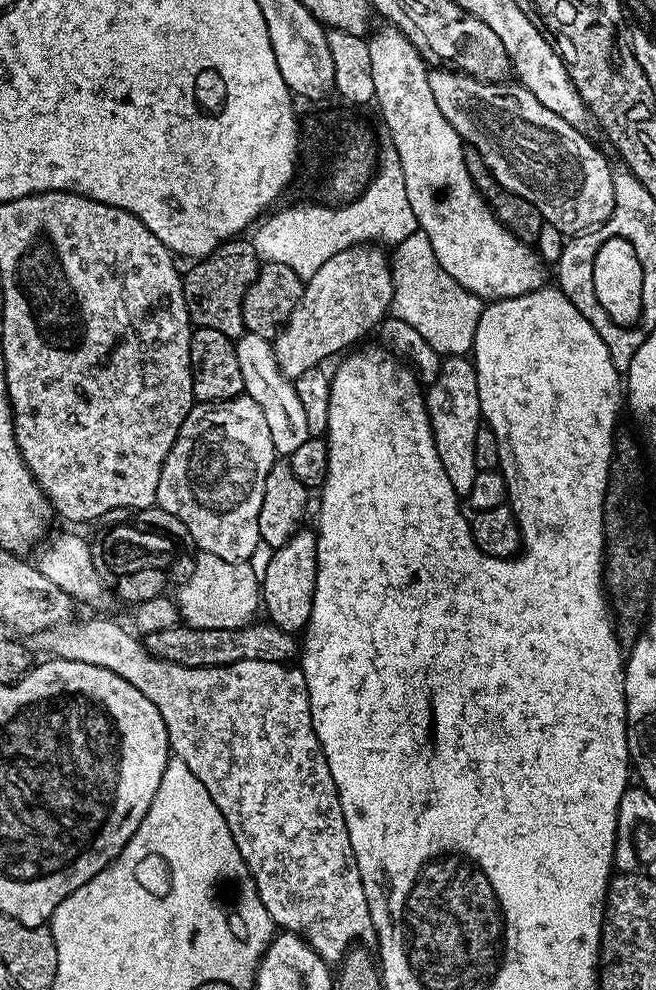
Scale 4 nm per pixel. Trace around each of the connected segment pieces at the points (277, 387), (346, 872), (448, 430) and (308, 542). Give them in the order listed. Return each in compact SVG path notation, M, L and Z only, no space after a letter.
M245 331L244 335L235 341L235 346L238 366L242 366L244 392L262 406L262 414L266 414L266 426L270 429L270 442L274 442L277 457L287 458L294 454L294 450L298 450L298 446L302 446L302 442L306 442L310 435L306 426L306 410L298 399L296 385L282 374L273 341Z
M84 620L81 624L76 623L60 624L45 632L37 632L34 641L36 640L37 646L49 657L58 660L73 660L74 662L90 662L90 666L102 666L106 670L118 674L118 678L126 678L126 682L130 682L130 686L142 690L142 694L146 694L146 698L150 698L150 702L154 702L154 706L158 706L158 710L162 714L162 722L166 722L168 743L175 759L183 762L184 767L190 770L190 774L194 778L198 778L198 782L202 782L202 786L206 786L210 798L214 798L214 806L218 806L222 818L226 818L226 826L246 862L249 874L254 878L258 898L262 902L265 912L270 914L273 925L277 929L292 932L303 938L330 966L339 965L348 949L357 942L371 941L374 933L370 918L370 906L366 902L366 890L362 890L362 874L358 874L354 846L350 846L350 834L346 826L346 818L342 814L342 802L338 798L338 790L334 786L334 778L330 774L326 754L318 742L318 734L314 734L304 671L298 666L289 666L287 663L274 660L247 660L246 662L227 664L221 668L191 668L169 660L159 660L158 657L150 655L148 649L127 627L124 629L122 625L115 624L112 620Z
M467 355L447 357L443 361L443 371L440 376L427 389L426 399L428 401L428 414L432 418L432 433L436 438L436 449L440 461L456 493L467 494L474 486L478 471L476 466L476 439L478 438L478 430L482 427L475 363Z
M301 530L286 542L286 546L275 549L262 582L262 608L268 611L267 619L277 624L283 632L303 633L314 606L314 590L318 574L318 550L315 531Z

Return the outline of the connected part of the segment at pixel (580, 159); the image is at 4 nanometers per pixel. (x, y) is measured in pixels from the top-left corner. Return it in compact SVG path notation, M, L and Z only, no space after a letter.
M444 70L448 72L429 71L428 81L430 88L434 90L435 101L438 102L438 108L442 110L442 114L452 126L454 130L458 130L458 134L464 139L468 148L478 150L478 154L486 162L486 166L492 172L492 177L496 179L496 183L500 187L518 194L522 198L526 198L536 207L542 214L545 225L557 228L560 232L568 232L567 234L579 234L589 231L599 225L605 224L610 218L610 214L616 205L616 195L614 194L614 182L612 181L613 165L608 164L608 160L588 141L589 137L585 133L580 132L574 126L570 126L570 122L566 122L558 114L554 114L554 110L546 110L546 106L542 106L542 102L538 102L538 98L534 98L534 94L530 94L530 90L519 82L493 82L490 80L476 80L473 76L466 76L462 72L455 70Z

